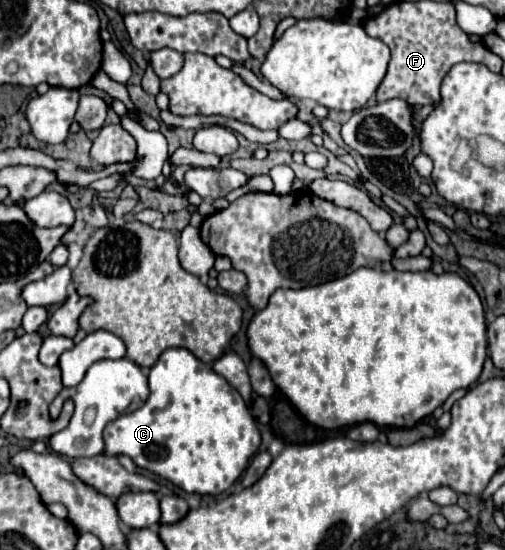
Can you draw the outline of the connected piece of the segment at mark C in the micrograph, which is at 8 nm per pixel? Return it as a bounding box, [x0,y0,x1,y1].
[104,349,260,495]

